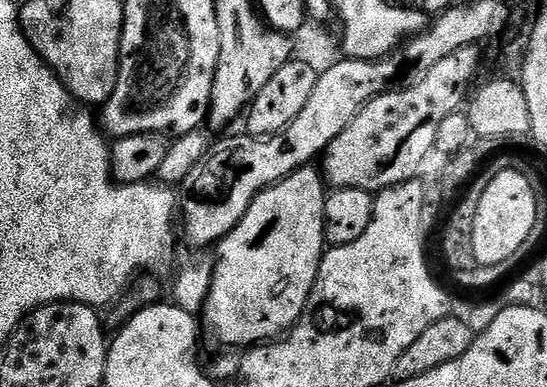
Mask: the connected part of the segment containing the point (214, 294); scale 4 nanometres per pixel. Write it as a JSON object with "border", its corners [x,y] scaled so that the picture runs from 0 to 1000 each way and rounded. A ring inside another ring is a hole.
{"border":[[[558,432],[537,442],[523,463],[510,468],[508,475],[495,478],[492,488],[481,488],[464,514],[464,525],[457,525],[457,545],[450,545],[450,556],[442,556],[435,587],[428,587],[428,597],[413,605],[393,636],[391,651],[395,651],[395,664],[391,661],[388,690],[388,729],[384,731],[380,770],[375,773],[369,801],[369,840],[388,840],[388,850],[395,850],[395,860],[388,860],[378,873],[388,891],[402,891],[395,897],[459,897],[470,886],[488,886],[499,876],[517,871],[541,837],[541,827],[552,814],[552,804],[559,793],[563,765],[574,742],[574,721],[581,721],[581,690],[589,680],[596,651],[596,625],[592,618],[594,506],[596,470],[583,434]]]}

